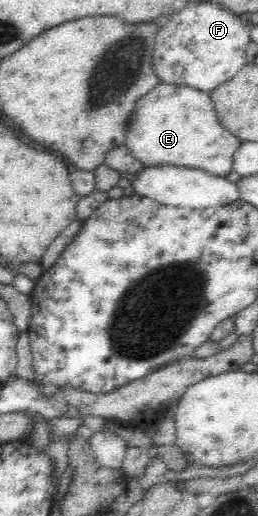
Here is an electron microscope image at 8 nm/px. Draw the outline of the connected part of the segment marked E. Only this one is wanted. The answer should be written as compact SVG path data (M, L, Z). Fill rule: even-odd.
M160 81L136 102L130 114L125 144L145 167L173 164L225 177L241 139L223 129L210 93L191 86Z

